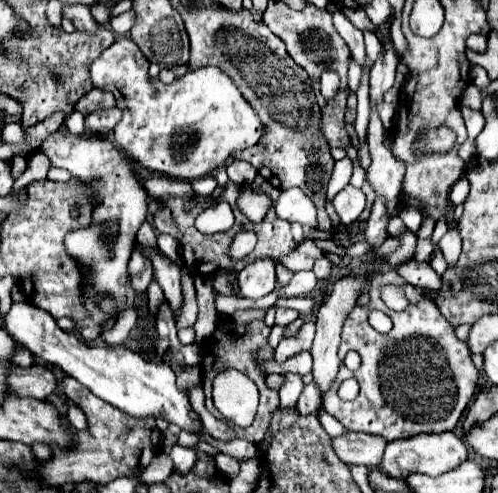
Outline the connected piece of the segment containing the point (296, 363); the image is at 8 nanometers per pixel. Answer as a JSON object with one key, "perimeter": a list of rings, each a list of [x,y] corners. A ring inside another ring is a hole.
{"perimeter":[[[301,351],[293,357],[289,357],[287,361],[283,363],[275,363],[275,361],[269,361],[269,363],[263,363],[261,365],[263,373],[297,373],[297,375],[305,375],[311,371],[311,353],[309,351]]]}

